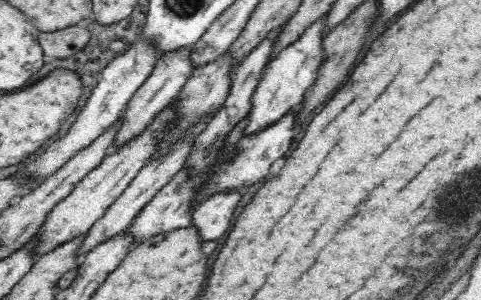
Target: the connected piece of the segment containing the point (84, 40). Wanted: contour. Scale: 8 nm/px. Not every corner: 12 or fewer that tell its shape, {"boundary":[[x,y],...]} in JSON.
{"boundary":[[68,27],[40,33],[48,57],[68,59],[90,41],[90,31]]}

